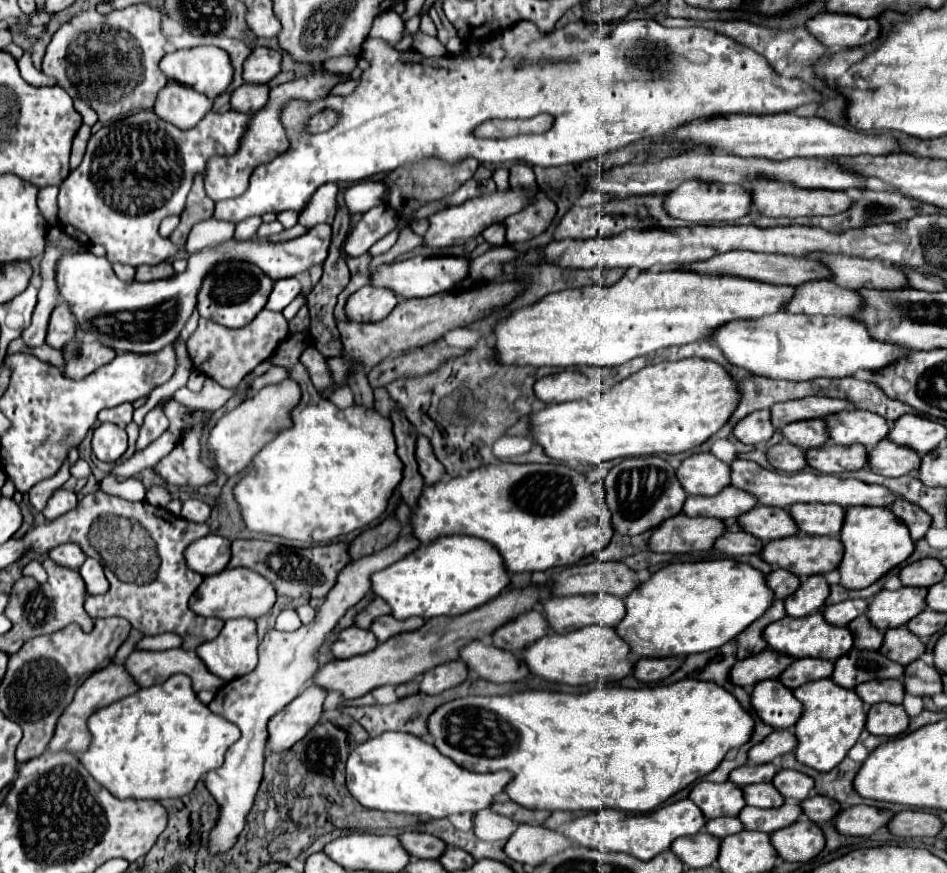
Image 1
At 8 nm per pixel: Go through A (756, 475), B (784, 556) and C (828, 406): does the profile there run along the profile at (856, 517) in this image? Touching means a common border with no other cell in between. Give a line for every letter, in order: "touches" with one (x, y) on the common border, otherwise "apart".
A: touches (867, 505)
B: touches (842, 552)
C: apart

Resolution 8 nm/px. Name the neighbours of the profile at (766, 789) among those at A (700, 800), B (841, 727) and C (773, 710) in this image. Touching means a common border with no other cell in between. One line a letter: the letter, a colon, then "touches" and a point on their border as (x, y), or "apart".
A: touches (743, 796)
B: apart
C: apart

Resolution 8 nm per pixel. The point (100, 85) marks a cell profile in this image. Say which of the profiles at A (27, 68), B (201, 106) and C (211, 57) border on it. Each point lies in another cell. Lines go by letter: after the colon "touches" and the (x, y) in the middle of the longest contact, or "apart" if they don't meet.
A: touches (50, 76)
B: touches (158, 93)
C: touches (160, 69)

